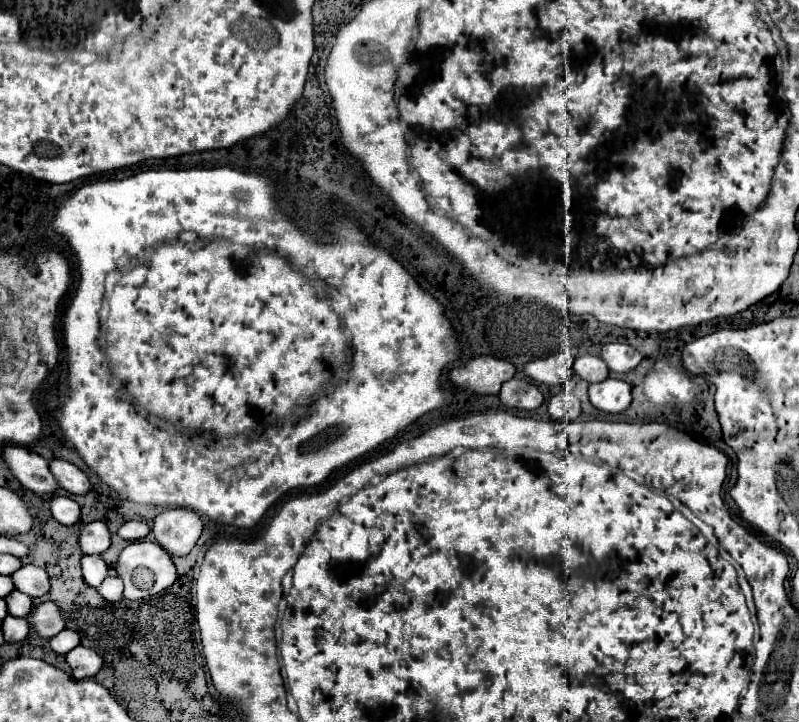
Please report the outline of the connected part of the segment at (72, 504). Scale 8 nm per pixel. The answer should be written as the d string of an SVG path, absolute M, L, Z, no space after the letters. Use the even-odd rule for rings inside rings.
M54 497L50 501L50 511L62 525L76 525L80 521L80 505L70 497Z

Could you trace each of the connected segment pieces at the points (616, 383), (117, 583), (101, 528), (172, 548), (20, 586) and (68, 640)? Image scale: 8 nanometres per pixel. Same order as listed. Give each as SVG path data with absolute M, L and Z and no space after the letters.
M620 379L590 385L590 403L606 413L622 413L632 403L632 387Z
M106 577L102 581L102 585L98 587L98 593L106 601L120 601L122 599L122 589L124 589L124 585L122 585L120 577Z
M92 521L82 527L80 547L84 553L100 555L110 547L110 531L104 521Z
M174 507L156 515L152 533L168 553L188 555L202 533L202 521L194 511Z
M24 565L22 569L18 569L14 575L14 587L26 595L30 595L32 599L38 599L42 595L48 593L50 589L50 579L48 573L36 565Z
M64 629L62 633L58 633L56 637L50 639L50 647L56 651L56 653L62 653L66 655L68 651L72 651L76 645L80 645L80 637L76 631L72 629Z

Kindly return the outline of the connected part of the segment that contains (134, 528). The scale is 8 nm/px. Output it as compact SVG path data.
M126 521L118 531L118 535L128 541L144 539L148 533L150 533L150 525L146 525L144 521Z

